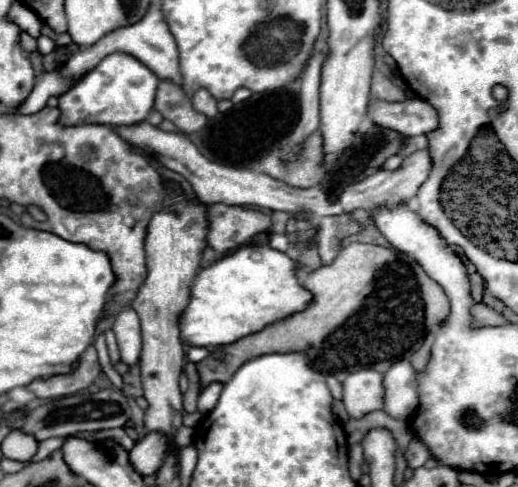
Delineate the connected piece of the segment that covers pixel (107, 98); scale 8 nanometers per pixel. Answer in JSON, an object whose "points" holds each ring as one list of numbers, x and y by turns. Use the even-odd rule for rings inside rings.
{"points":[[119,52,109,54,93,70,83,74,83,78,79,78,79,82,75,82,75,86,71,86,67,94,59,96,59,110,61,110,59,122,63,122,63,126,75,126,75,122,99,122,105,126,133,126,135,122,143,122,147,114,153,110,157,86,159,86,159,78,137,58]]}

